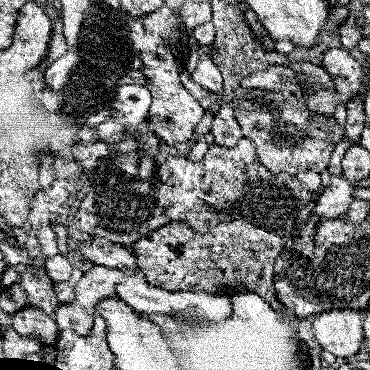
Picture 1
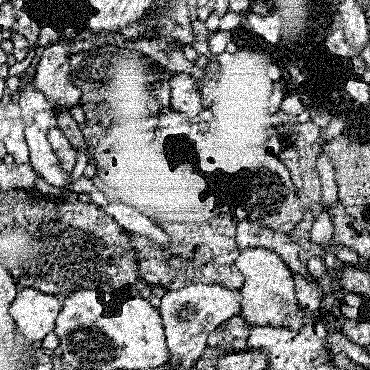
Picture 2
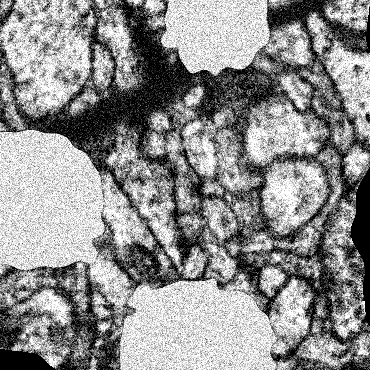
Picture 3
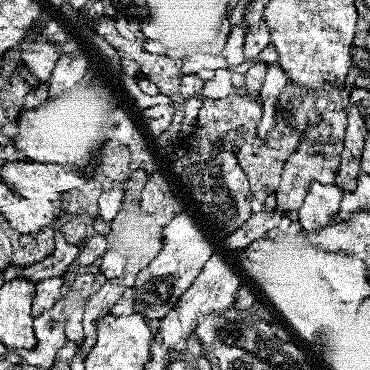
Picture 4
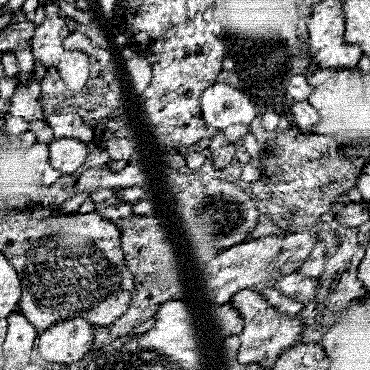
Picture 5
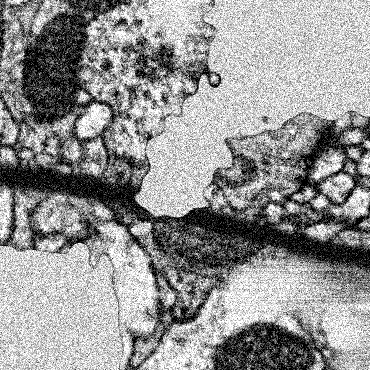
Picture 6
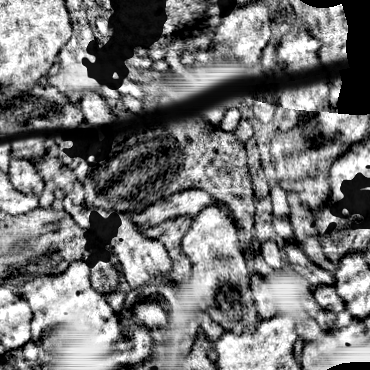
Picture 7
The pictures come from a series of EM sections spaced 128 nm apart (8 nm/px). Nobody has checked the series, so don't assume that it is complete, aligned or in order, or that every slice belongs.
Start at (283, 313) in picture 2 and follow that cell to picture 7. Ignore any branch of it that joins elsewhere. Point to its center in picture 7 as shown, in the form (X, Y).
(221, 283)

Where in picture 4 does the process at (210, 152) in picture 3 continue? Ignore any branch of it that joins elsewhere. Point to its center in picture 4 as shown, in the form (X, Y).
(109, 200)

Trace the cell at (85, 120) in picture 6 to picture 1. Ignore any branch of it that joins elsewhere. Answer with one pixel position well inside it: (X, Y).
(132, 100)

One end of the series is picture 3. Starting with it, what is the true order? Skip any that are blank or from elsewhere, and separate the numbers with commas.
3, 4, 7, 2, 1, 5, 6

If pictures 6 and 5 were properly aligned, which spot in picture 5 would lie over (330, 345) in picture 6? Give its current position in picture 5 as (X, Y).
(84, 367)

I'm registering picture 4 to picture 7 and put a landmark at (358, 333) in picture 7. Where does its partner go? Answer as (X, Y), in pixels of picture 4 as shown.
(15, 348)

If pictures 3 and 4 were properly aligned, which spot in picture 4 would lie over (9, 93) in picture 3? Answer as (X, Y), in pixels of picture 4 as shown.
(354, 89)

